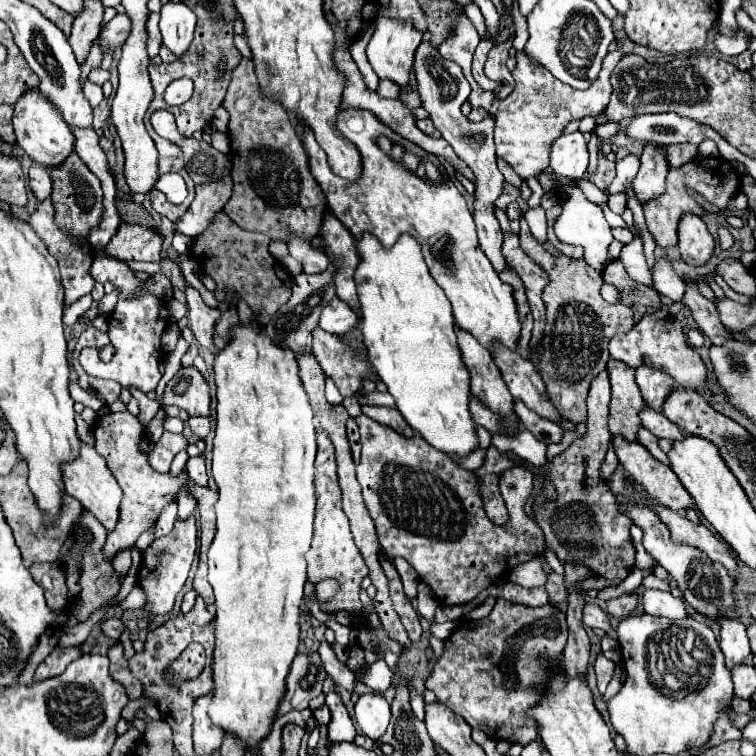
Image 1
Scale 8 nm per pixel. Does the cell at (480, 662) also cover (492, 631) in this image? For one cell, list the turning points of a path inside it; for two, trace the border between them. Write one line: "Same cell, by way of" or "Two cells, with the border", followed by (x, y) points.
Same cell, by way of (483, 647)

